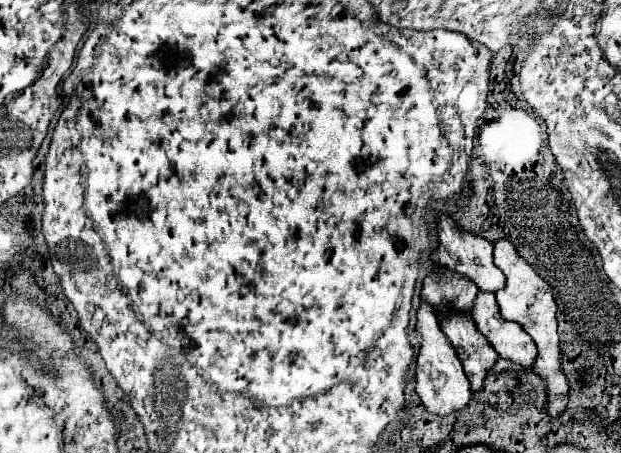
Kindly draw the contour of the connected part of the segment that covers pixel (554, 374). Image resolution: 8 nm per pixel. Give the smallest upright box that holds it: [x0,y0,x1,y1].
[495,238,569,416]

